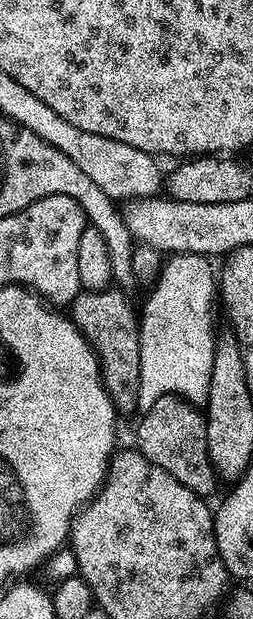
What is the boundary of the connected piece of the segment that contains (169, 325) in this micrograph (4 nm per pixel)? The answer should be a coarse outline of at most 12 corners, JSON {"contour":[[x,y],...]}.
{"contour":[[163,262],[140,318],[137,410],[203,406],[214,371],[214,265]]}

